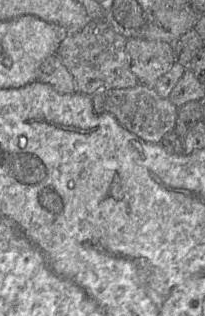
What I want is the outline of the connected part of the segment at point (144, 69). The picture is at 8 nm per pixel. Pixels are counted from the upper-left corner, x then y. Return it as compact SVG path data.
M129 38L126 53L130 70L139 83L147 87L154 87L157 80L176 62L173 44L163 41Z

